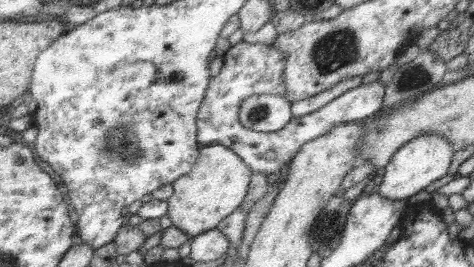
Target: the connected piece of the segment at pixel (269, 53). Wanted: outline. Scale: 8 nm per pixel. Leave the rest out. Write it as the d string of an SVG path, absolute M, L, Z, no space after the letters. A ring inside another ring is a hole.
M241 41L228 48L223 55L218 74L210 78L205 97L195 116L199 144L201 146L222 144L237 154L251 171L272 176L283 173L289 160L300 150L302 144L330 130L332 126L350 120L369 120L379 114L385 91L378 79L371 84L359 85L342 92L337 98L310 114L292 117L276 132L264 133L244 128L237 120L237 109L246 98L252 94L274 94L285 98L282 85L284 63L283 54L272 45Z

